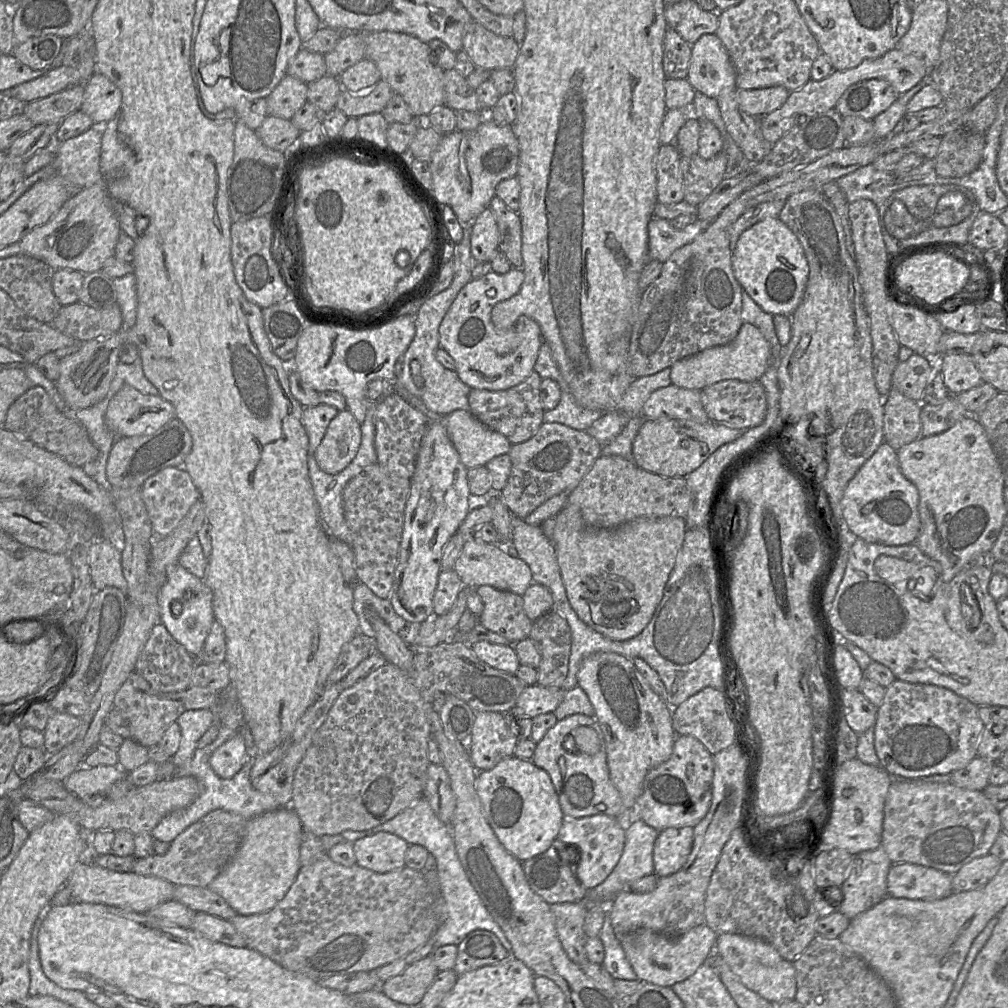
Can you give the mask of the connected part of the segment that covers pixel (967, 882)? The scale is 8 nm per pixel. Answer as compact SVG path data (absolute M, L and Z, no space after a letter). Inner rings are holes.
M991 854L973 859L952 876L953 892L976 890L984 886L997 874L1002 863Z

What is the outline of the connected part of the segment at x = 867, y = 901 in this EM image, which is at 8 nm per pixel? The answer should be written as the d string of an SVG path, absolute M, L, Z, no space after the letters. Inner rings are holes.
M881 846L855 855L849 876L841 885L843 901L838 912L854 919L888 896L887 876L892 865Z

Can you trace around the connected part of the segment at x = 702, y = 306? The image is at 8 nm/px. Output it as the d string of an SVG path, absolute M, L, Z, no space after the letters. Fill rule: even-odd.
M944 111L942 117L920 123L912 131L892 133L861 146L846 144L805 166L782 172L740 194L691 242L675 250L663 262L659 276L643 291L631 329L628 354L631 374L636 379L656 374L681 359L710 347L725 345L736 337L742 324L742 287L733 274L729 228L742 213L763 202L786 200L791 194L802 190L820 190L825 183L873 163L880 155L908 148L919 140L942 137L964 127L965 114L969 111Z

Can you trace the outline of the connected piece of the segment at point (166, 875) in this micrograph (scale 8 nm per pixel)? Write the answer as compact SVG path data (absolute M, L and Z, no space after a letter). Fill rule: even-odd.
M222 809L213 810L188 826L170 842L170 848L166 853L139 858L132 872L159 877L174 885L207 887L237 852L248 820L239 814Z

